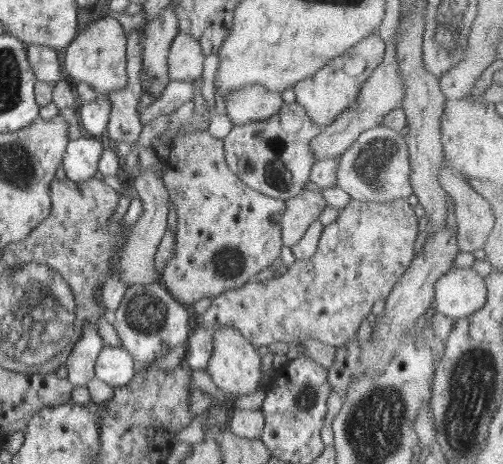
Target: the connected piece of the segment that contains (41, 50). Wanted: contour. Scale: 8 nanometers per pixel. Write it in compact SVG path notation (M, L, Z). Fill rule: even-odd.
M28 45L26 56L37 80L57 83L64 78L56 49L44 45Z

